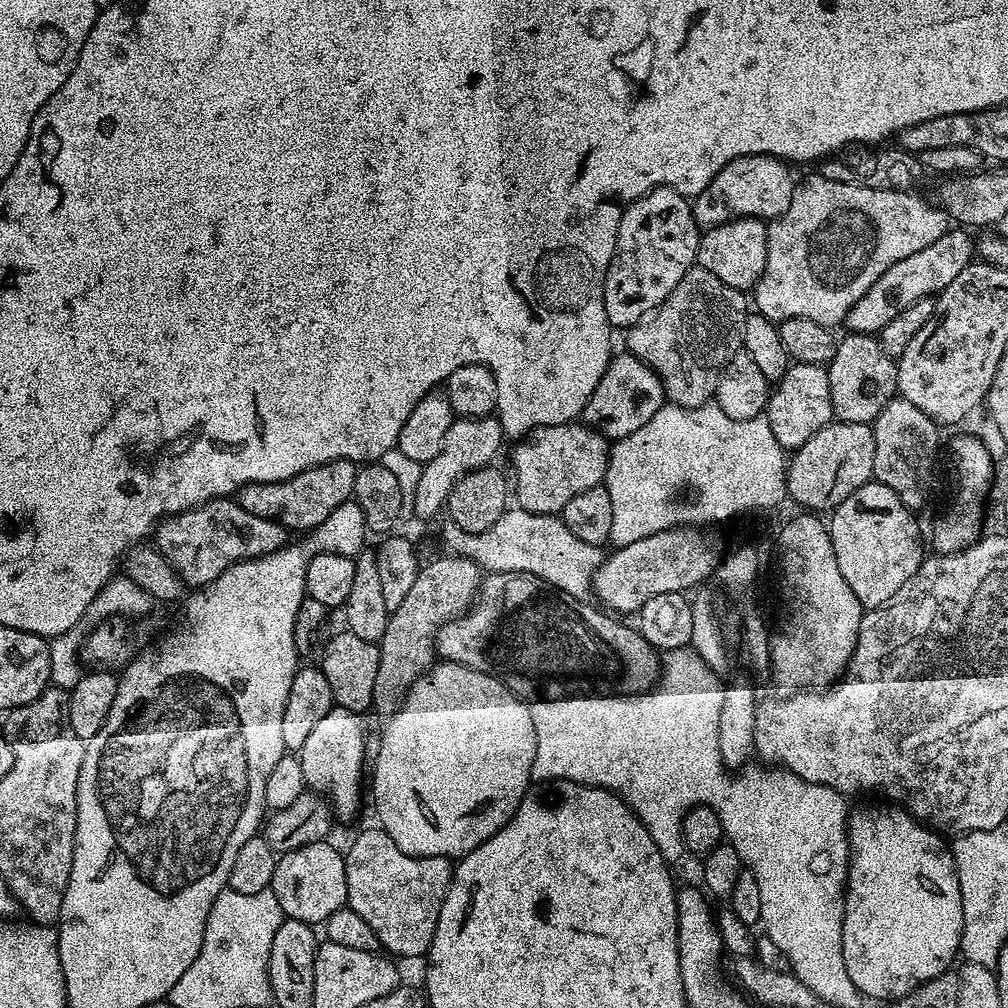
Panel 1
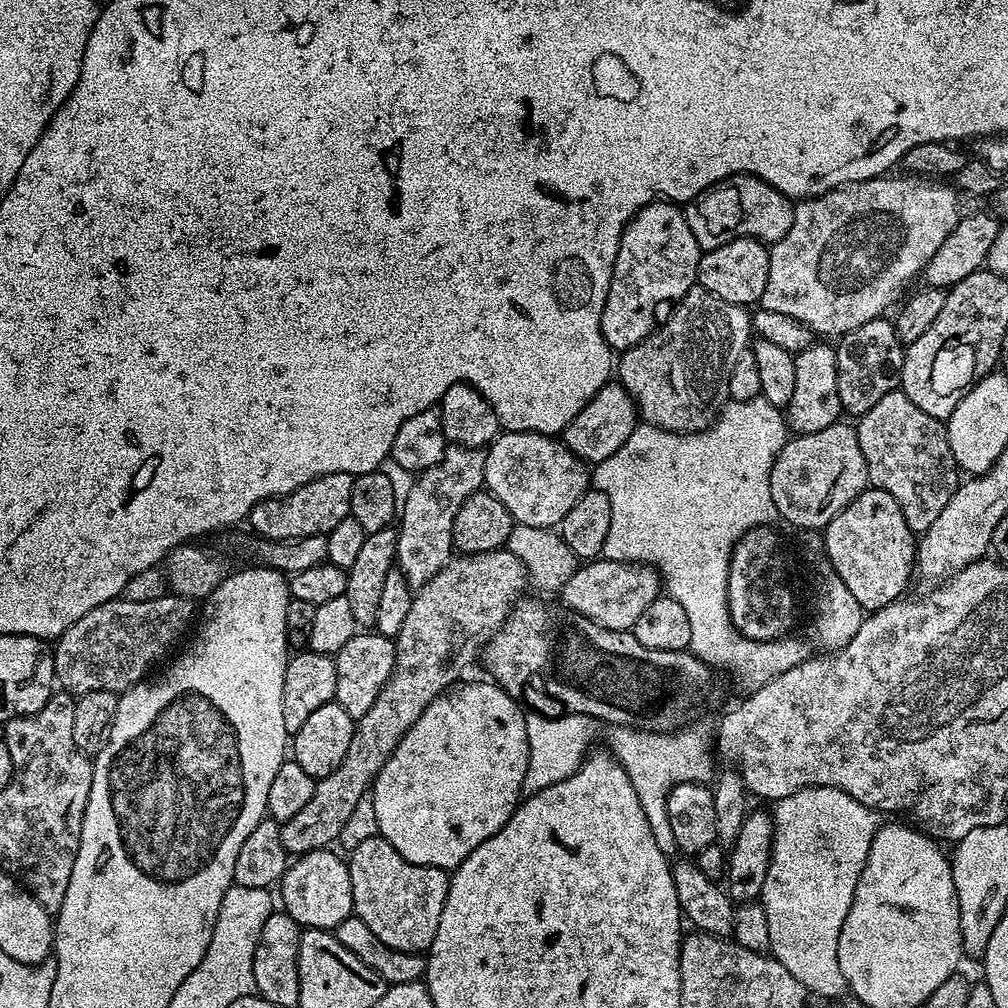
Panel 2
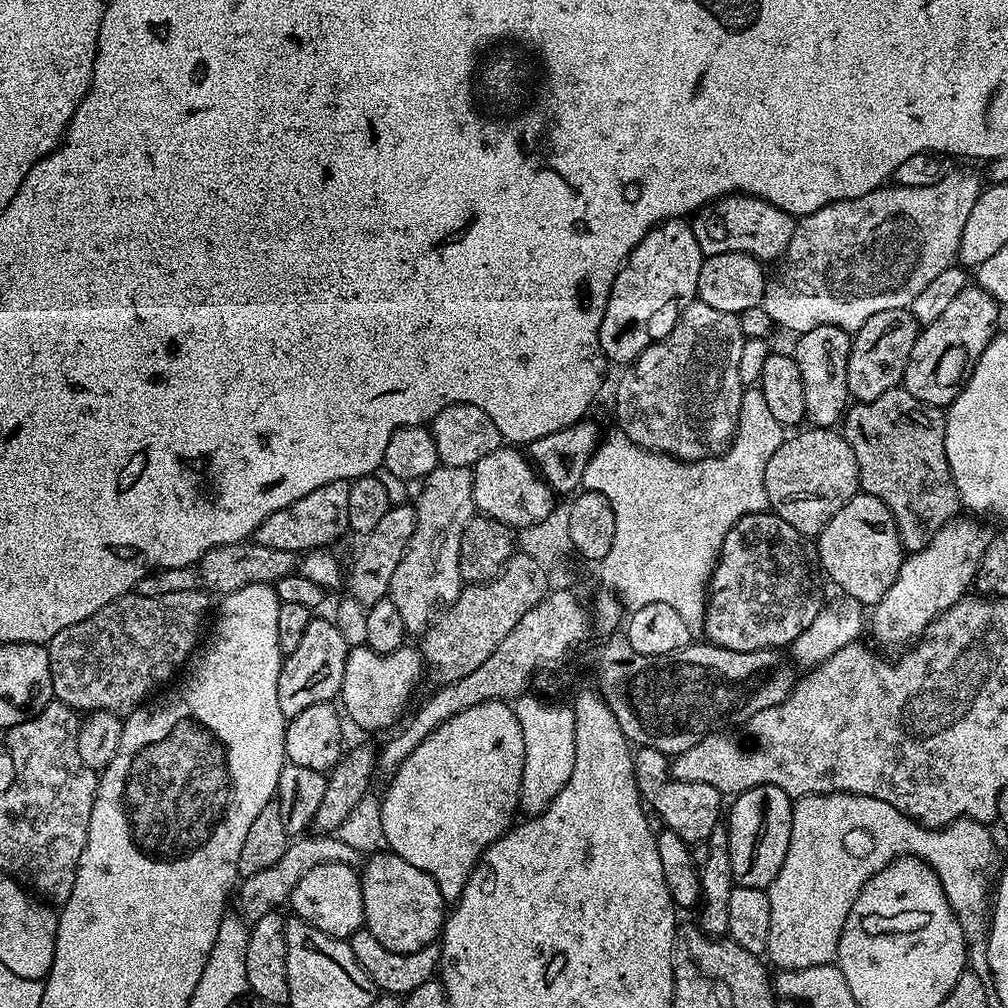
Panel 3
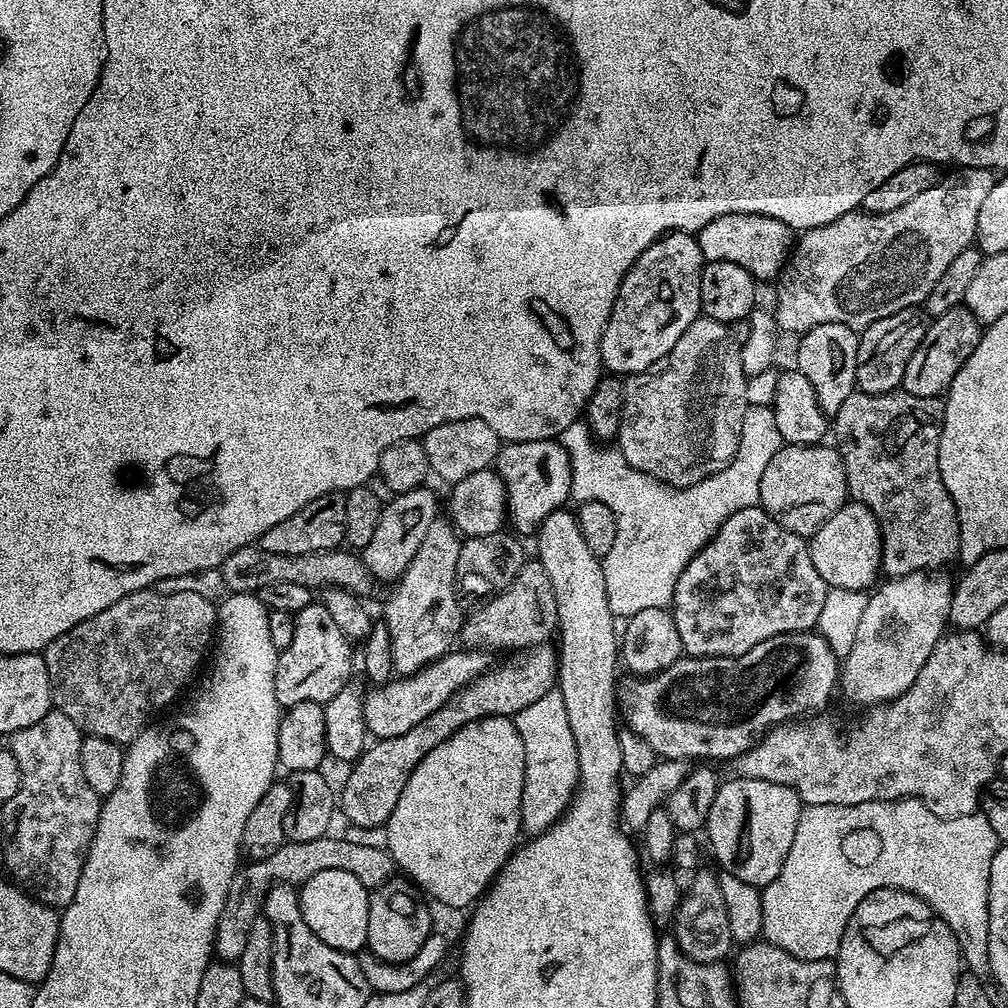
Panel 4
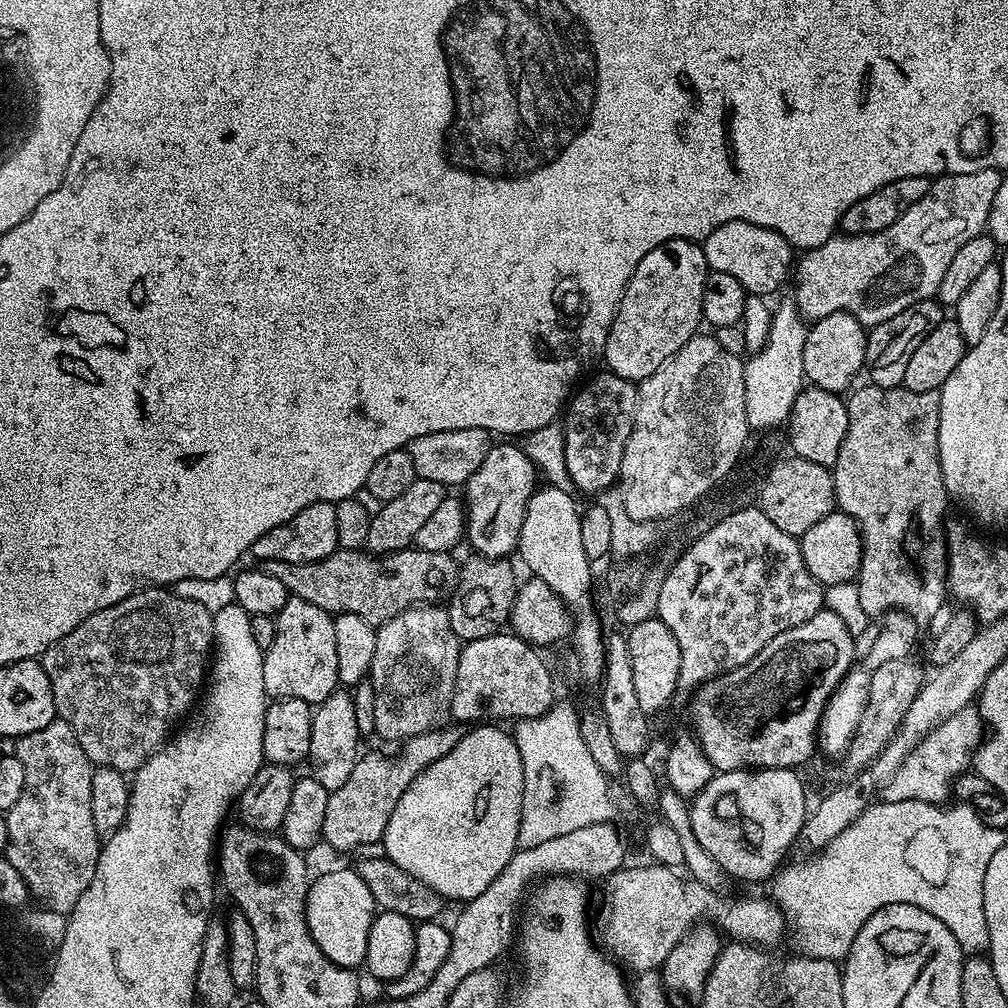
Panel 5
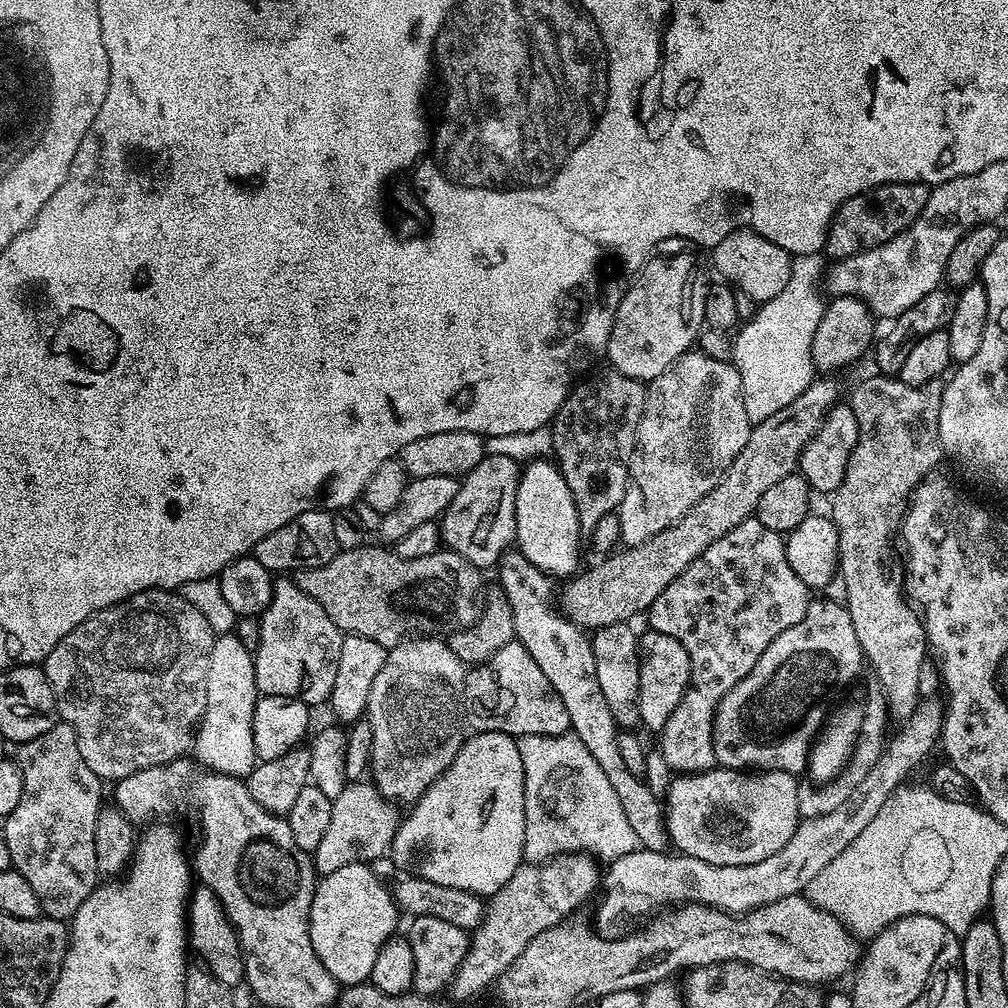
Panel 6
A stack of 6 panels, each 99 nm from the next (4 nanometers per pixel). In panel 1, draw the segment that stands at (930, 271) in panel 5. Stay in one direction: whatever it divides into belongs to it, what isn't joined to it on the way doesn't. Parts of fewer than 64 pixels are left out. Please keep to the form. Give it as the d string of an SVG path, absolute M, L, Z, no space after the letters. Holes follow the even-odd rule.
M813 174L809 180L801 179L794 190L794 198L790 198L790 207L786 209L786 214L782 214L778 219L768 224L766 266L762 270L762 278L757 282L754 289L754 295L756 295L756 300L754 296L755 311L759 315L777 322L789 320L790 318L810 318L810 322L818 322L825 326L843 325L848 319L848 311L862 298L862 294L866 294L866 290L870 290L870 286L874 286L874 282L878 282L878 278L882 278L882 274L886 274L886 270L890 270L890 266L894 266L894 262L902 262L902 258L910 258L910 254L918 254L918 250L926 250L926 246L938 242L938 238L942 238L942 234L946 234L950 230L948 213L933 201L932 205L930 201L915 196L916 194L912 190L895 192L885 188L871 188L870 186L854 186L846 182L834 182L830 178L819 174Z

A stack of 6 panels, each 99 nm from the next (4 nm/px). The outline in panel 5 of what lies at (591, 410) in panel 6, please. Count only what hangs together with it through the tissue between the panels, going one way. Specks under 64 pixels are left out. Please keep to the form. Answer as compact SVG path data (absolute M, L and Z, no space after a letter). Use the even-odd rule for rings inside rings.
M601 372L601 376L596 376L593 380L585 379L575 389L562 416L568 479L577 493L603 494L615 485L612 483L620 480L622 454L626 454L632 418L636 415L637 385L613 372Z

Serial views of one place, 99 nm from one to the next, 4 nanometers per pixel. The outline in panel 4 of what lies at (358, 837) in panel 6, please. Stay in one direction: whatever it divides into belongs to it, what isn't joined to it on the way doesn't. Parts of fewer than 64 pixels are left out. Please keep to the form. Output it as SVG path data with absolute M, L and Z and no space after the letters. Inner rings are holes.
M537 646L527 654L516 654L505 668L489 667L477 680L471 680L460 692L456 692L430 718L422 718L418 726L406 730L406 734L398 734L398 738L377 739L369 743L358 760L351 765L352 773L344 780L344 789L338 792L338 808L356 828L376 828L387 825L390 814L394 814L394 806L398 806L398 798L402 798L402 790L410 774L434 750L434 746L442 746L446 738L458 734L462 726L487 716L506 716L515 718L526 706L538 702L542 694L550 691L548 680L555 681L558 676L558 656L551 647Z

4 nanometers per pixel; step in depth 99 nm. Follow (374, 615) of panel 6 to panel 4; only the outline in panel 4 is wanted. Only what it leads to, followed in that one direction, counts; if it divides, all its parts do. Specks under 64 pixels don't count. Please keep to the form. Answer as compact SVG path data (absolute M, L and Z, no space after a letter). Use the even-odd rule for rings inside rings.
M259 543L247 544L242 546L242 550L234 550L234 554L230 554L230 558L226 558L219 569L224 579L225 589L232 594L238 592L259 594L262 586L271 586L273 582L295 582L298 586L306 586L313 590L345 588L346 591L354 592L357 596L364 598L367 597L367 592L374 587L373 578L366 570L363 559L348 550L295 556L294 554L274 554L271 550L262 550Z

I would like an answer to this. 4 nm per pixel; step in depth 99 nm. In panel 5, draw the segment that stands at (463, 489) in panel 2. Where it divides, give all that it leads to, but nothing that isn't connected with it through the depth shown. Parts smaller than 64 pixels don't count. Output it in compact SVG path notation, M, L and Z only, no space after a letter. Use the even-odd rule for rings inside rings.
M436 602L417 604L415 608L406 609L376 628L370 679L374 686L374 726L377 737L407 742L415 736L435 732L449 723L461 647L461 640L450 626L447 607Z

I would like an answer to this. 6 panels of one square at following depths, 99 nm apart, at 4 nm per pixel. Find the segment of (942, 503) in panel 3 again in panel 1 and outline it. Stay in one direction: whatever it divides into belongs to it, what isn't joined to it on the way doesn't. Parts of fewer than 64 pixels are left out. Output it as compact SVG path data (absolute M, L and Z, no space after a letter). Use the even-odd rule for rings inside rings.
M894 398L886 402L882 414L873 420L874 434L874 470L875 483L890 486L906 507L919 510L928 496L928 487L932 484L932 471L936 468L936 451L940 448L940 432L935 420L932 420L914 402Z

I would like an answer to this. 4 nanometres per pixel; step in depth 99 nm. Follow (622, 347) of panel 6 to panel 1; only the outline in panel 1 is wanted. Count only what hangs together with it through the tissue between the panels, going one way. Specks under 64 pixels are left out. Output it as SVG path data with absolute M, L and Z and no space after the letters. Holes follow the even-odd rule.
M651 188L645 196L625 207L616 235L616 249L604 279L604 309L613 329L627 330L644 316L655 312L666 297L682 282L682 278L696 264L696 251L702 232L698 227L689 197L672 188Z

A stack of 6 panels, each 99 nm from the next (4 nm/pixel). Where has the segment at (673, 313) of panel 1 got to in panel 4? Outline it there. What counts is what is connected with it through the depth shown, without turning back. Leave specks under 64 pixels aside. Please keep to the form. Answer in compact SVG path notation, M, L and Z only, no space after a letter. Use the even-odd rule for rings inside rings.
M703 314L697 316L686 334L674 342L674 350L644 372L635 372L623 381L624 405L620 419L618 447L620 453L634 466L671 488L694 486L710 474L718 474L734 458L742 434L742 418L746 418L747 382L742 368L741 345L730 338L727 324L711 320Z

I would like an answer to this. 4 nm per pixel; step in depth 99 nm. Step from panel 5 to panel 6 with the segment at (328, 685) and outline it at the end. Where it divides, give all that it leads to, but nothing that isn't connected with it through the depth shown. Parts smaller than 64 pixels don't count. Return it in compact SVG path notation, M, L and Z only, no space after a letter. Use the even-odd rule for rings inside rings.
M280 578L273 583L272 597L266 610L261 612L260 641L254 653L256 662L256 691L260 696L285 696L298 698L303 704L315 706L329 699L334 686L334 674L338 674L338 656L342 650L344 636L340 628L334 626L330 614L310 598L296 584L295 579Z

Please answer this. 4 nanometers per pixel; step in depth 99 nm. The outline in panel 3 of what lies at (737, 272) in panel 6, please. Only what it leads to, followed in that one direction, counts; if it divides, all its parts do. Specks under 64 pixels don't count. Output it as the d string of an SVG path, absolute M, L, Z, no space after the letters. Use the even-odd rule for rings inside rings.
M733 194L704 205L690 220L694 238L705 256L714 254L750 254L761 262L779 261L796 229L796 220L786 210L778 210L757 196Z

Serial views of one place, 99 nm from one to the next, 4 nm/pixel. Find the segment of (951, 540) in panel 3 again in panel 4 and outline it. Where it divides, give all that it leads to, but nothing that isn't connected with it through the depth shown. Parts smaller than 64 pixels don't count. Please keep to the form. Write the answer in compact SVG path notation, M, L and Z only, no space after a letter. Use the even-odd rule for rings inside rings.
M911 572L905 576L885 579L868 596L866 611L862 613L862 622L858 622L858 634L854 638L854 646L850 654L843 657L842 667L838 672L838 684L848 696L853 696L864 706L879 706L897 700L910 686L914 686L914 678L918 678L918 670L926 666L926 658L934 650L940 637L945 635L949 627L951 596L953 581L948 581L944 574L929 574L928 572Z

